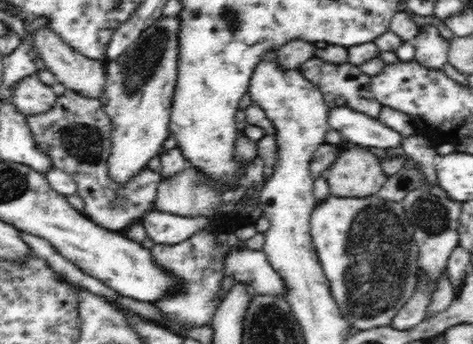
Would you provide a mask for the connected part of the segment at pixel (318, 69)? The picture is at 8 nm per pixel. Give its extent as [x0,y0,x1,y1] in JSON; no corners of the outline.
[300,56,383,119]

